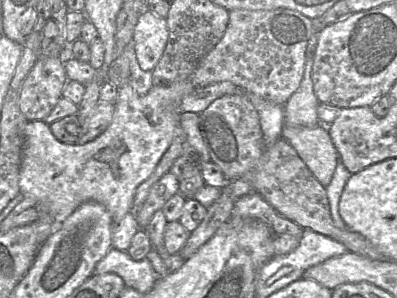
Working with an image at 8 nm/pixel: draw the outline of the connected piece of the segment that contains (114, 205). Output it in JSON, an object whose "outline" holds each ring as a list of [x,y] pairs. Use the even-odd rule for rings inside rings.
{"outline":[[[192,77],[162,85],[153,85],[146,95],[139,95],[128,83],[119,88],[111,124],[97,138],[84,144],[63,143],[55,138],[44,120],[28,121],[25,128],[21,165],[19,170],[20,195],[36,200],[41,216],[32,223],[40,247],[47,238],[82,203],[96,201],[103,205],[113,220],[133,212],[136,189],[155,171],[178,132],[181,102],[193,93],[196,86]]]}

